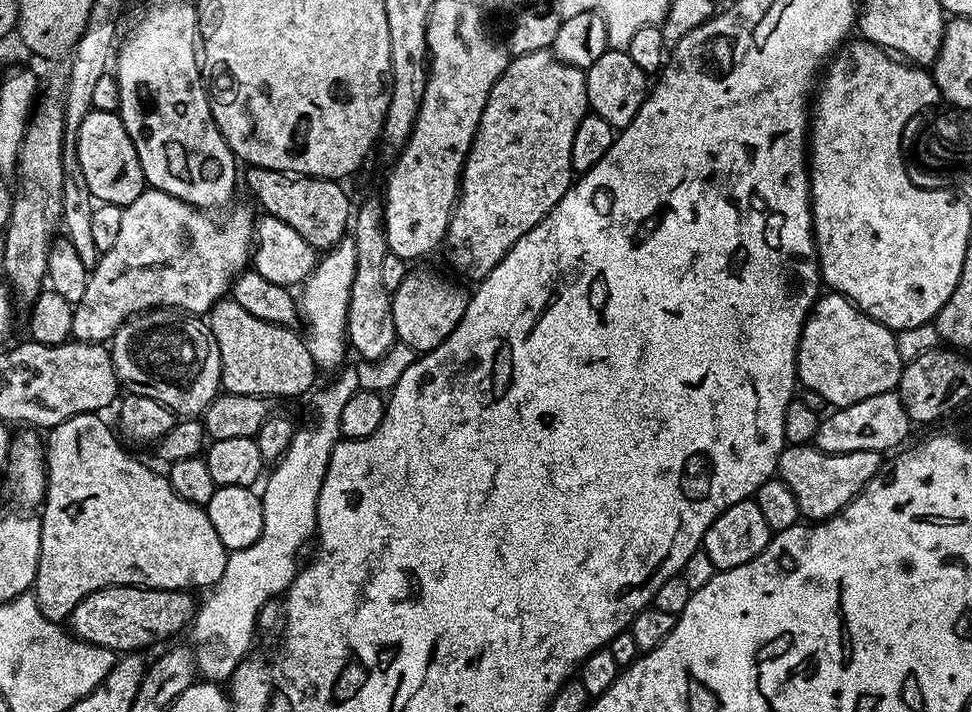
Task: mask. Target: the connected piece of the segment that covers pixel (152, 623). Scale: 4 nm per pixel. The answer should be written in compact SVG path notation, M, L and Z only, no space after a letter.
M111 584L109 588L103 588L92 592L74 606L74 610L68 615L66 621L71 635L78 640L85 640L87 644L108 648L117 654L136 654L147 644L155 640L168 640L175 632L180 632L193 619L197 611L197 601L192 601L193 593L178 588L138 588L134 584Z

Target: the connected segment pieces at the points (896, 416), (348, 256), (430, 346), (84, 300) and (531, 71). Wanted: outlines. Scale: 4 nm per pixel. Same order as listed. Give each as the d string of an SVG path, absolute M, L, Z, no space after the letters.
M895 391L874 394L874 398L866 398L854 402L845 408L829 411L818 426L814 444L823 452L857 452L870 450L887 454L891 448L899 449L908 436L910 421L902 406L899 395Z
M350 236L344 237L329 249L316 264L315 270L305 280L300 297L300 312L307 321L306 343L317 367L337 369L343 365L344 354L348 352L347 322L350 289L357 266L357 246Z
M417 265L404 276L402 285L393 293L393 312L397 339L418 354L430 352L441 344L461 321L468 305L467 291L442 276L432 274L428 266Z
M148 188L141 196L134 198L134 202L130 202L124 208L122 226L118 229L118 239L115 240L114 246L110 246L108 252L101 255L96 267L91 269L86 294L82 294L80 301L73 307L72 336L82 344L104 344L111 341L113 334L119 330L124 321L136 315L137 312L143 312L150 308L174 308L181 312L191 312L193 314L211 313L212 307L229 295L233 279L245 271L250 264L250 245L254 240L254 215L252 216L252 212L248 208L235 208L231 209L233 212L225 220L215 220L212 217L215 215L211 211L195 208L194 205L182 202L165 192L160 192L157 188Z
M551 51L531 52L512 56L498 82L494 82L464 163L460 195L456 197L456 207L452 209L442 245L442 252L448 255L453 270L461 272L471 282L484 280L486 274L502 262L514 242L538 226L574 183L570 146L574 146L574 130L578 130L578 122L590 112L585 75L585 69L561 64Z

